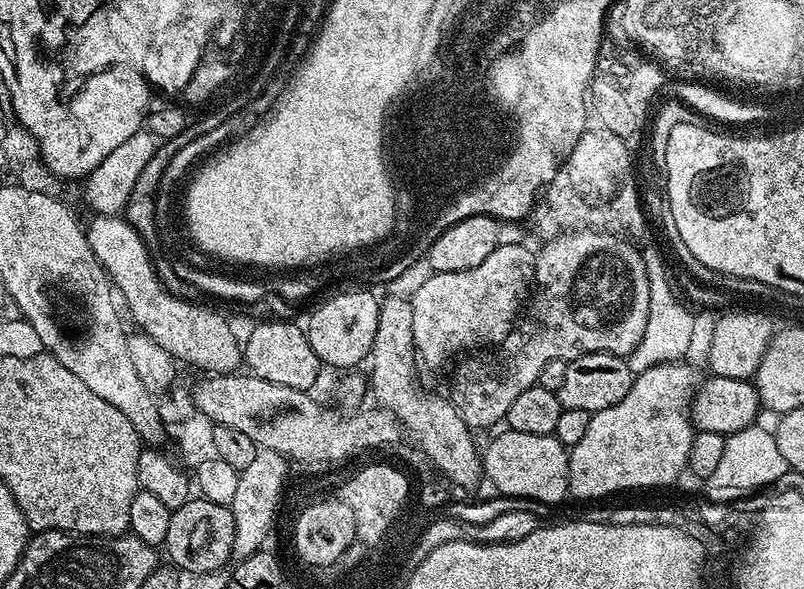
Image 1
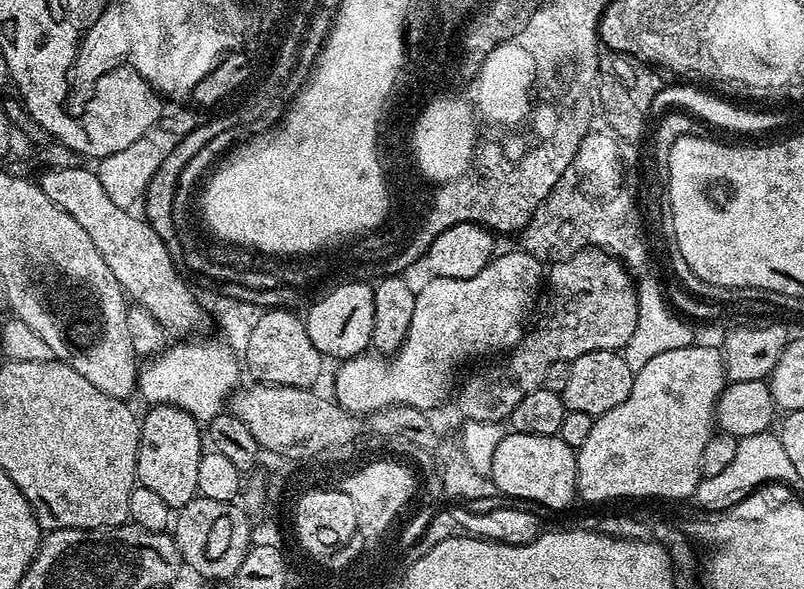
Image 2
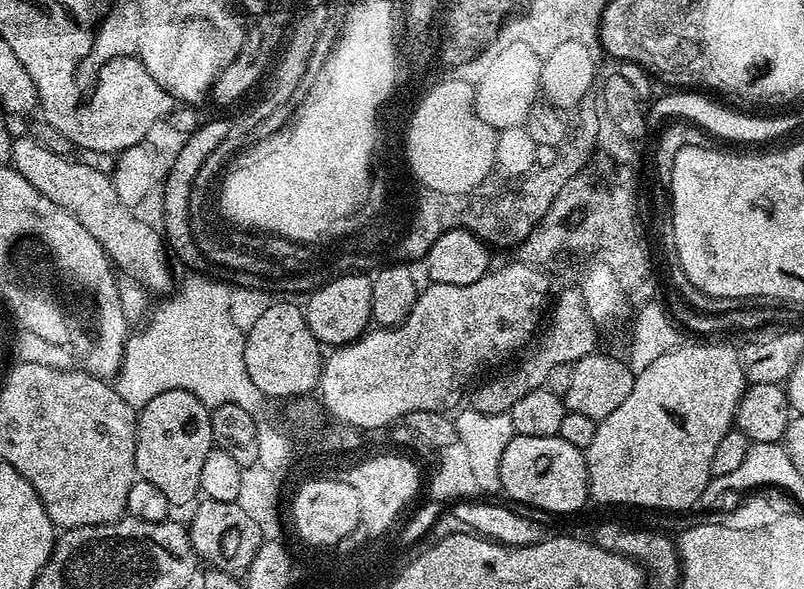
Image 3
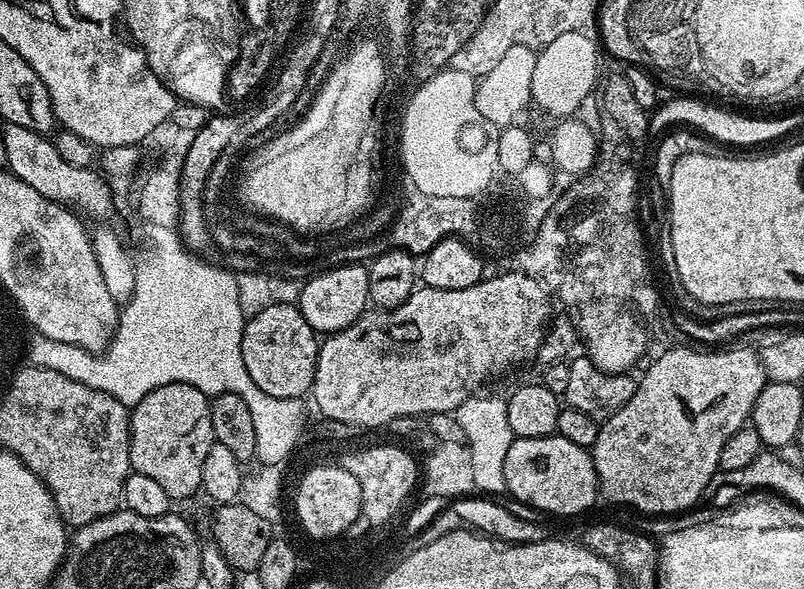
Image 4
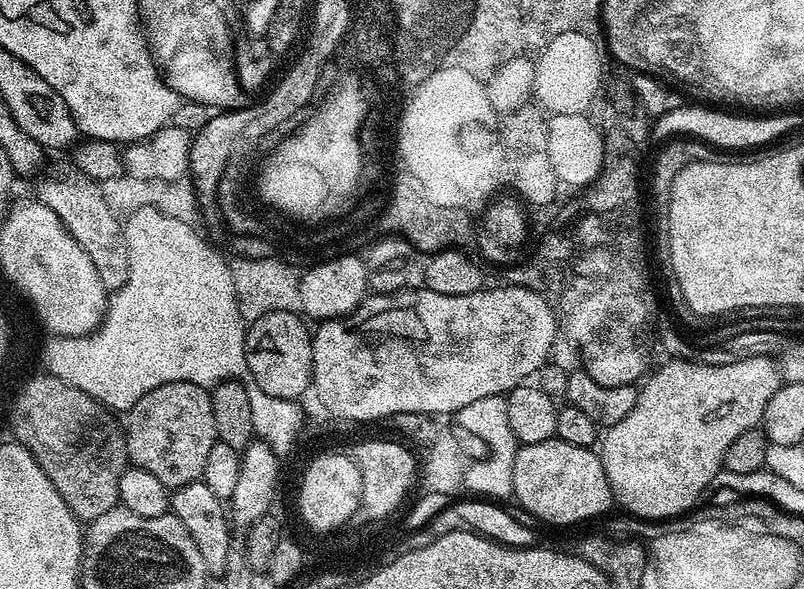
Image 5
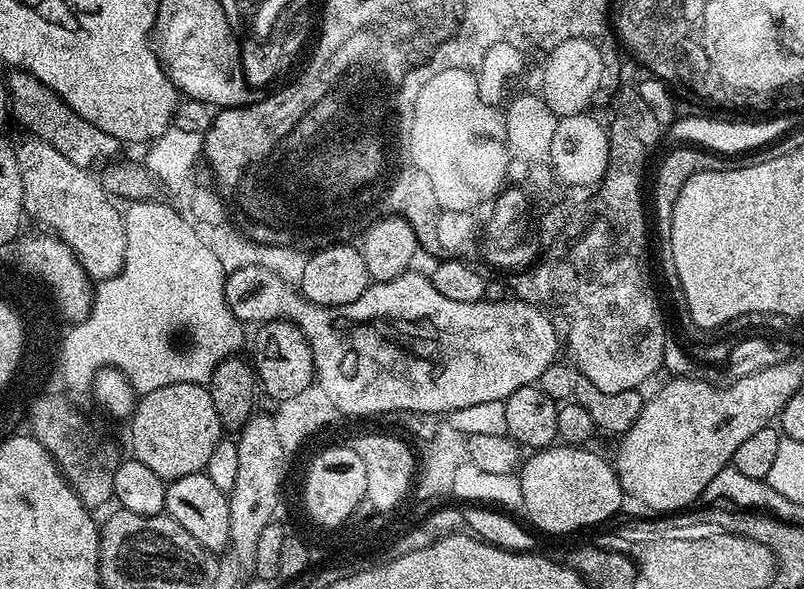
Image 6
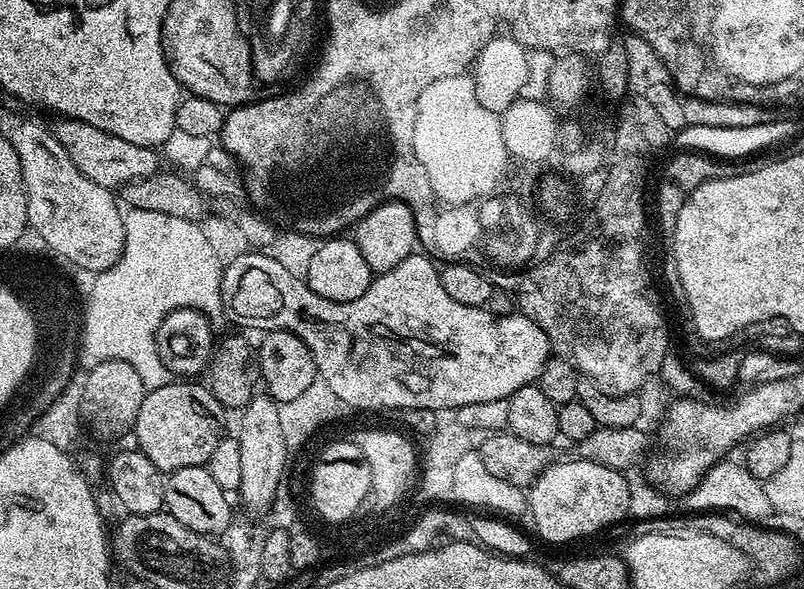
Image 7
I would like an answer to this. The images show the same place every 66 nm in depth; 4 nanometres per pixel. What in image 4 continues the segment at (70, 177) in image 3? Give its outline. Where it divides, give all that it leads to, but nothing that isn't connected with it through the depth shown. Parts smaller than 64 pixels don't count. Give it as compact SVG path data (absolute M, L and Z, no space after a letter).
M4 124L2 143L6 146L6 168L26 186L38 190L48 200L75 210L81 217L100 220L114 207L114 195L99 171L72 166L58 154L53 141L45 133L26 130L26 126Z

